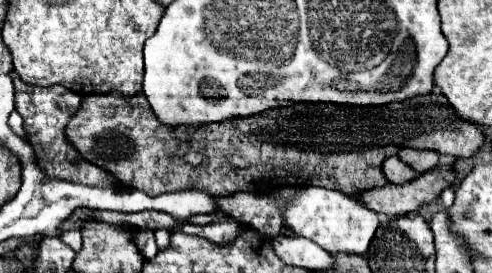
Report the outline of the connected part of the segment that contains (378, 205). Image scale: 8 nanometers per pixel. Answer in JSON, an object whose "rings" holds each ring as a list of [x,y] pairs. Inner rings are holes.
{"rings":[[[439,165],[427,173],[417,175],[405,185],[387,183],[385,187],[363,191],[361,203],[367,205],[371,211],[381,211],[387,215],[405,215],[437,199],[439,193],[453,183],[453,179],[453,167]]]}

